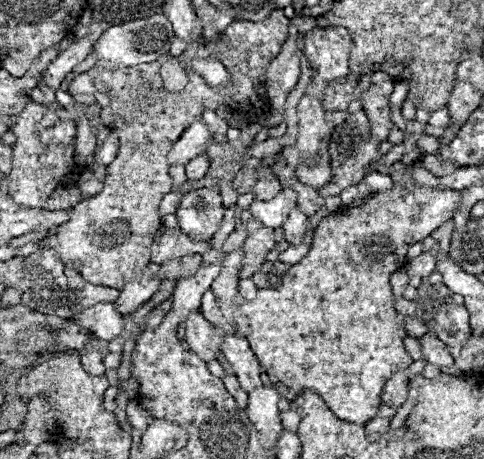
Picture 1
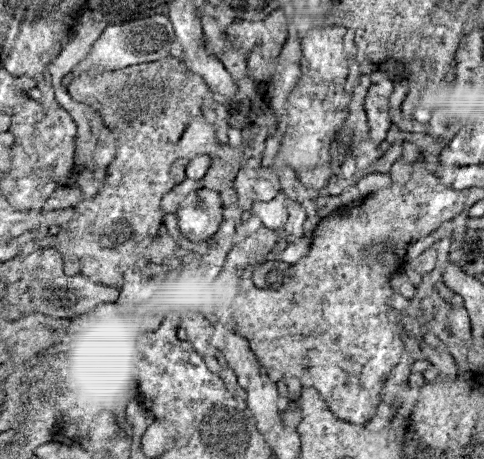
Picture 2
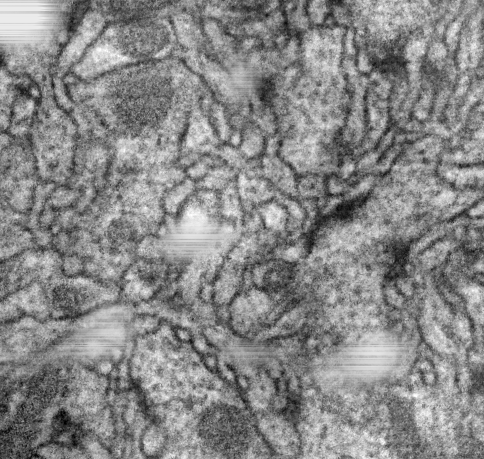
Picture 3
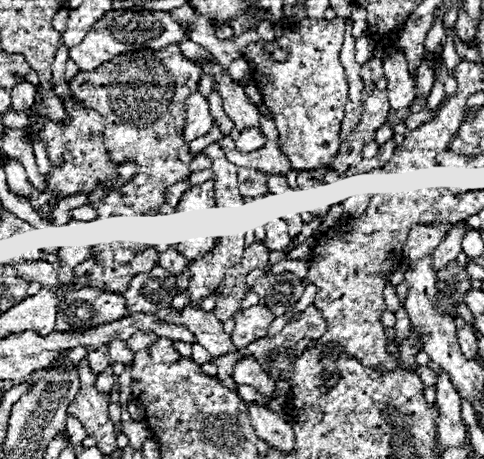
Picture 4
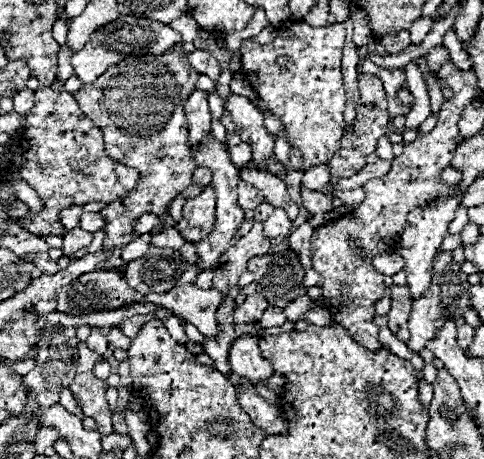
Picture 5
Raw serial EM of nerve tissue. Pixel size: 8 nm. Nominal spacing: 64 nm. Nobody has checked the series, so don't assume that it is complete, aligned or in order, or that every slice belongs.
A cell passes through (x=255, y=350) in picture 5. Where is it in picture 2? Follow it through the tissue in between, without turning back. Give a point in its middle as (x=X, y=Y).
(x=262, y=394)

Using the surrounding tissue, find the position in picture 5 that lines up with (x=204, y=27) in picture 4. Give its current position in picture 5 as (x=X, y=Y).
(x=205, y=34)

